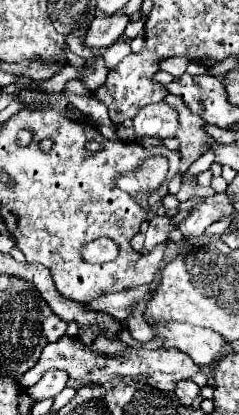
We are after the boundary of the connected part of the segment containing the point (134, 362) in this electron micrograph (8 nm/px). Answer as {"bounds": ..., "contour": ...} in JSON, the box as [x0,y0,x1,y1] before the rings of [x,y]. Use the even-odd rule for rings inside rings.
{"bounds":[20,335,200,393],"contour":[[[68,335],[60,337],[56,343],[44,347],[40,361],[28,373],[22,375],[20,383],[24,387],[30,387],[48,369],[66,371],[68,373],[66,387],[74,387],[74,389],[80,389],[84,385],[106,385],[112,379],[122,379],[126,383],[142,381],[164,393],[172,391],[172,387],[176,387],[178,381],[190,379],[190,375],[200,371],[200,367],[186,353],[178,349],[132,349],[126,343],[104,337],[104,335],[98,335],[90,347],[86,347],[80,341],[80,337],[68,337]]]}

